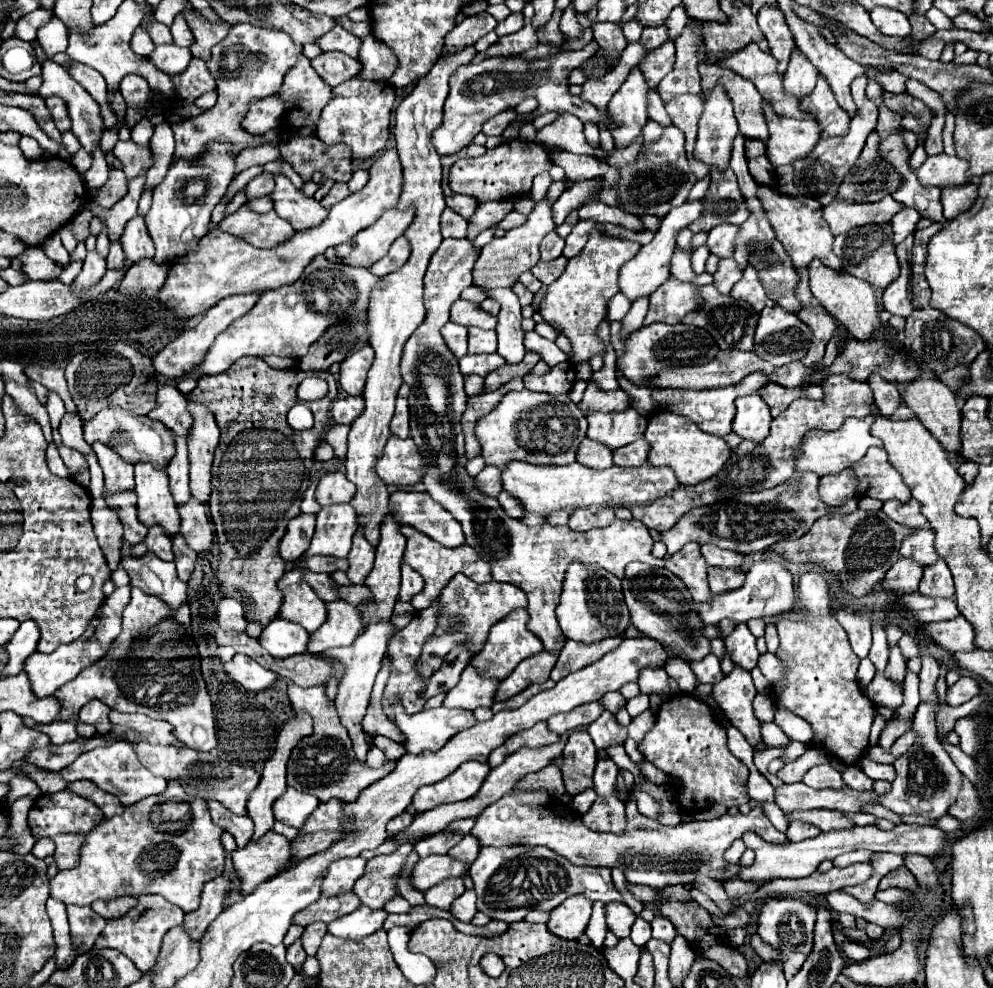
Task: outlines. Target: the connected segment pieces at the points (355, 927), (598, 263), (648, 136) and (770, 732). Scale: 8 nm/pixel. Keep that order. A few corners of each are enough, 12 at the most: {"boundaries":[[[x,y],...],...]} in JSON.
{"boundaries":[[[360,905],[328,923],[328,933],[362,939],[382,929],[384,909]],[[592,231],[540,303],[578,365],[604,353],[596,327],[638,243]],[[648,119],[642,127],[646,143],[658,139],[662,129],[660,123]],[[762,723],[762,737],[768,747],[784,747],[788,735],[776,723]]]}

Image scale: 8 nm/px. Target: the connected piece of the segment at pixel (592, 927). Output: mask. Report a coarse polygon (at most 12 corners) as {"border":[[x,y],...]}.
{"border":[[604,903],[592,905],[586,935],[602,949],[606,931]]}

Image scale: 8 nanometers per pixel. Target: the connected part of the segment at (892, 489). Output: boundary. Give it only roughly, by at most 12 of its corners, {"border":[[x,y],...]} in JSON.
{"border":[[880,447],[852,465],[860,497],[906,499],[906,483]]}

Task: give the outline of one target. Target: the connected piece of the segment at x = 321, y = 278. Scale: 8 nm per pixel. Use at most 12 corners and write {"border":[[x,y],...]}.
{"border":[[312,259],[220,333],[202,375],[240,357],[294,357],[370,303],[380,277]]}

